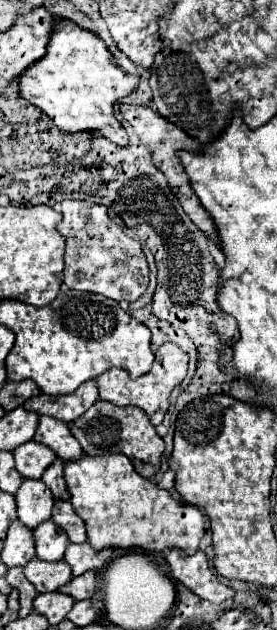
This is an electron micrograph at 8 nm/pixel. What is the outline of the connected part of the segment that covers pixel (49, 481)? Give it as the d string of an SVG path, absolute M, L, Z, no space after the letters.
M56 458L54 464L44 472L42 482L52 490L56 500L68 500L68 490L64 482L64 462L60 458Z

